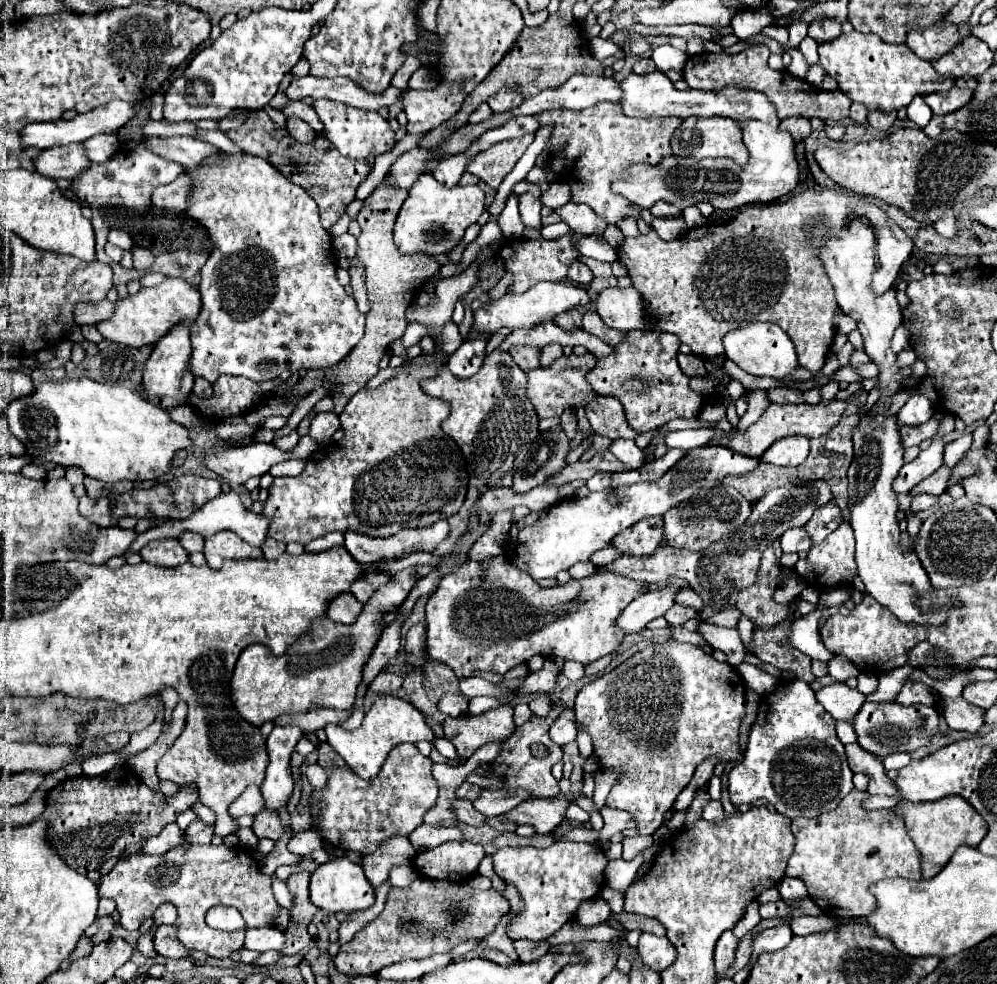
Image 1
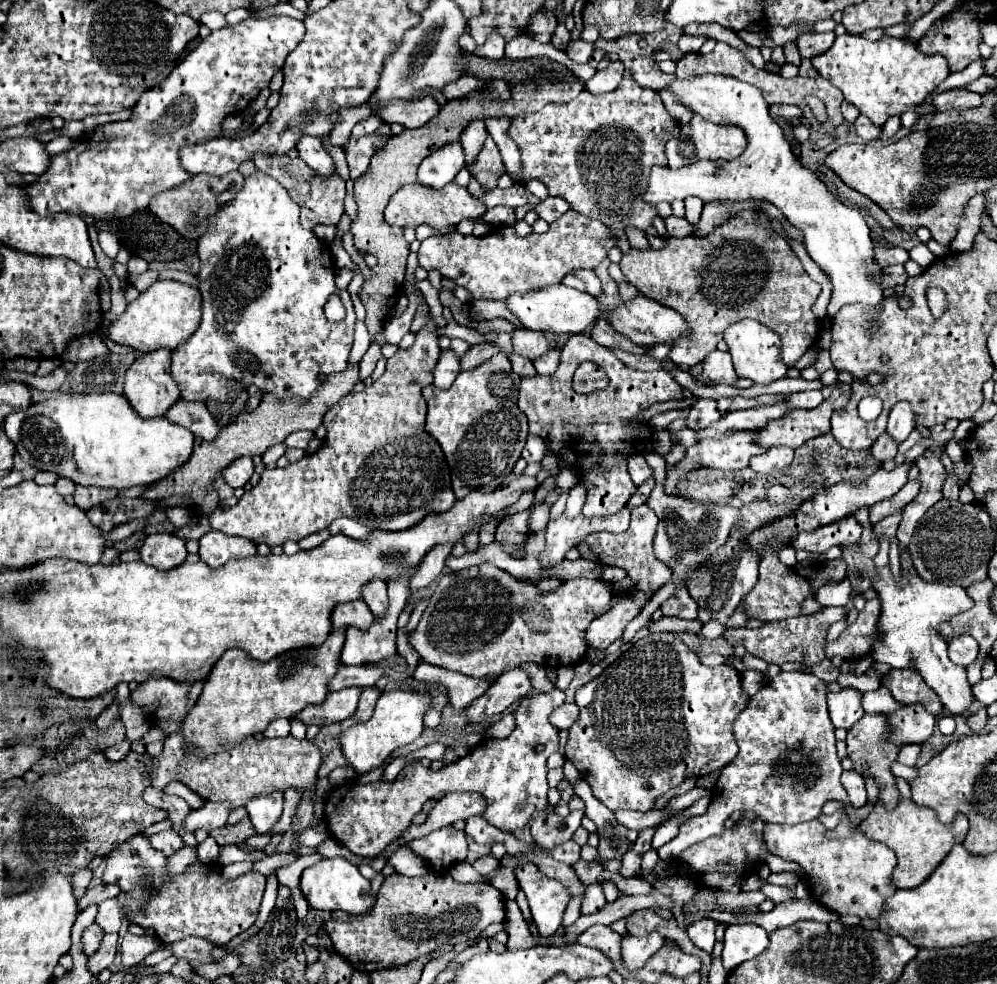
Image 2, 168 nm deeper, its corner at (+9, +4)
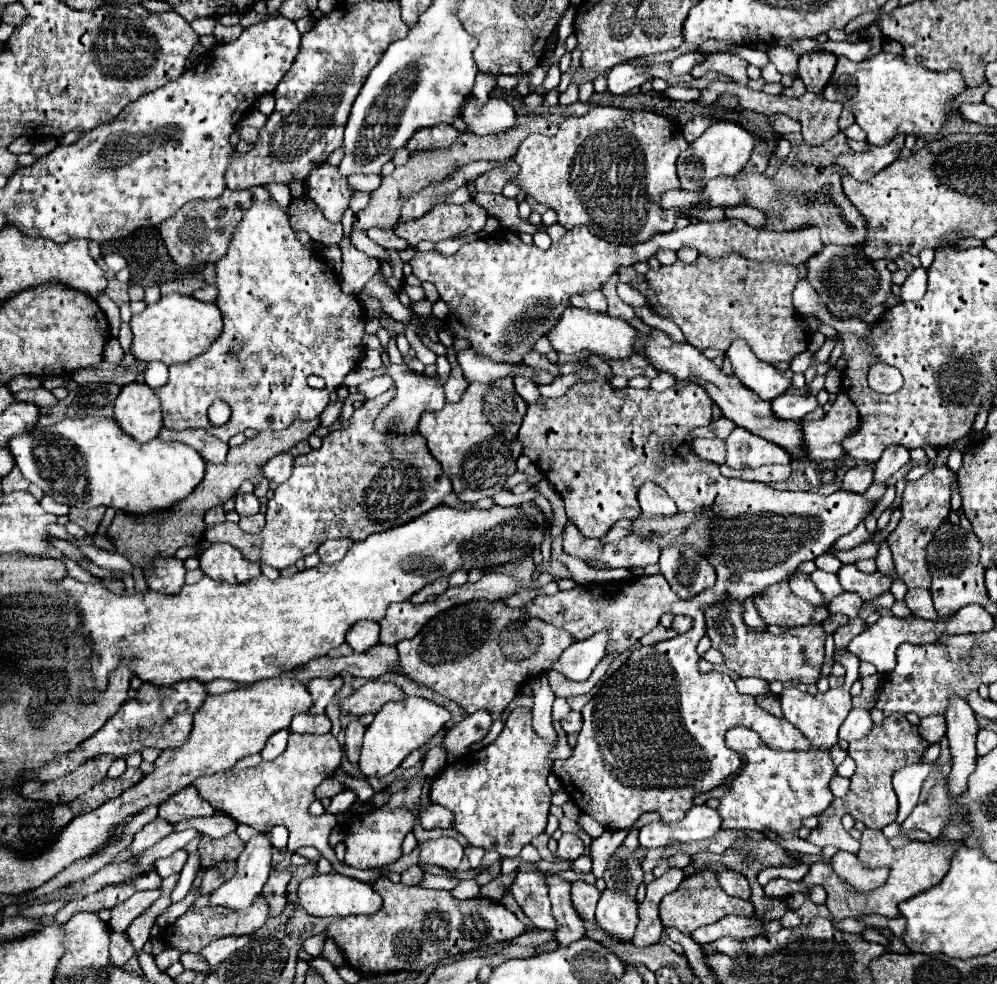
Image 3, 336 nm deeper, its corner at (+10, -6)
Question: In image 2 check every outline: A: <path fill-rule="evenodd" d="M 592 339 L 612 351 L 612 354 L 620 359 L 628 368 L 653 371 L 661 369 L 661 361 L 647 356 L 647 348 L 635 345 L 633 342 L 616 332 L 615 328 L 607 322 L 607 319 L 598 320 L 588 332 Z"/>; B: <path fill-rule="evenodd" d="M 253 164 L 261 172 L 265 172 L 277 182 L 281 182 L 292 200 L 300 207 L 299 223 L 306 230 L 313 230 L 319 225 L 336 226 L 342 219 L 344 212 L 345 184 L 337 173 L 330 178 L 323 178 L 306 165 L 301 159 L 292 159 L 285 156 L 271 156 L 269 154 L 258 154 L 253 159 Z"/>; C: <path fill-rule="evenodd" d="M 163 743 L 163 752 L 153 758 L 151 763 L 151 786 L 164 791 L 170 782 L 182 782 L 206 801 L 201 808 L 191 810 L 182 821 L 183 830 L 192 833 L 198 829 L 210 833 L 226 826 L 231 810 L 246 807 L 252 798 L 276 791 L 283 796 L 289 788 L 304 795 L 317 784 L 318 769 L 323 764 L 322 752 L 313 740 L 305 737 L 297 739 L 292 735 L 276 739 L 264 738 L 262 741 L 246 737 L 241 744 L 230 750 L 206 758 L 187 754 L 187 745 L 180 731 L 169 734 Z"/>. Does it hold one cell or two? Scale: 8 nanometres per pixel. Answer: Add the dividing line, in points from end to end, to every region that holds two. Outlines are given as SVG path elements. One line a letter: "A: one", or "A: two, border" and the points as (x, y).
A: two, border (611, 349), (617, 348), (635, 355), (646, 354)
B: one
C: two, border (206, 801), (224, 800), (231, 809)

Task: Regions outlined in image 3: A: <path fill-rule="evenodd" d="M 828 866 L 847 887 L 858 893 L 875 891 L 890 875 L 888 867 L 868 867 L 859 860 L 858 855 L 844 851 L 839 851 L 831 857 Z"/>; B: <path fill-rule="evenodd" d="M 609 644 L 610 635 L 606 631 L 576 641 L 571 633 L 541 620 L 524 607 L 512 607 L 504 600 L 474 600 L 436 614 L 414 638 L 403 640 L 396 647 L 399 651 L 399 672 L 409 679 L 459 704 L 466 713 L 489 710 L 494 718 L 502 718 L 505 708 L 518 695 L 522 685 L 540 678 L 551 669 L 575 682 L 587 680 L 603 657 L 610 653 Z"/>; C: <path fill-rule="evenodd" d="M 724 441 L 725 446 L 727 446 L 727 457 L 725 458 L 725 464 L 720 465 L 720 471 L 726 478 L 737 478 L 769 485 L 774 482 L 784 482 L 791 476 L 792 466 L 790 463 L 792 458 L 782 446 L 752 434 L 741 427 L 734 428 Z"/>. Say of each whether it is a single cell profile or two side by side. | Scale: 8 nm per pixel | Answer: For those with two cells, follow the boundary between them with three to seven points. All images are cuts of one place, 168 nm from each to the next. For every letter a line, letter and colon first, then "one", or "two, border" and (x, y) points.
A: one
B: two, border (575, 641), (561, 653), (553, 664), (554, 668)
C: two, border (725, 464), (735, 469), (757, 467), (764, 464), (789, 464)

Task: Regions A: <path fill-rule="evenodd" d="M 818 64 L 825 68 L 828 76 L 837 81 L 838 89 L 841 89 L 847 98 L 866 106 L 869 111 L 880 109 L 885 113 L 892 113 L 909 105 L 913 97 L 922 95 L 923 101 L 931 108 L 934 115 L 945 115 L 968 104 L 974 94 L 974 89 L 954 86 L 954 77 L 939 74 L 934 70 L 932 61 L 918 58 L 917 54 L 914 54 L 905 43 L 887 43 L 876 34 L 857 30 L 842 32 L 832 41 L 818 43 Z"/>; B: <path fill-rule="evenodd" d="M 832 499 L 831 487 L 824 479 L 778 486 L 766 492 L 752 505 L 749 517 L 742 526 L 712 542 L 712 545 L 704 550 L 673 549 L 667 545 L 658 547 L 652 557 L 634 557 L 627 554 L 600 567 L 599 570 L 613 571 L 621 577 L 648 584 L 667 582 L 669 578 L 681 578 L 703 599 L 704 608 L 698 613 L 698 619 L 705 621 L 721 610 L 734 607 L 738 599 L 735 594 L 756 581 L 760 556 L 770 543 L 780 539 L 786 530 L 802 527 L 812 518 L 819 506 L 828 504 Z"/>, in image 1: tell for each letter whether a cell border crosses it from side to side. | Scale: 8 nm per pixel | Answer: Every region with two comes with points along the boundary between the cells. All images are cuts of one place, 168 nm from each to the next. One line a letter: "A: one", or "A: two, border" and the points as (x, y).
A: two, border (953, 86), (944, 91), (930, 92), (922, 95)
B: one

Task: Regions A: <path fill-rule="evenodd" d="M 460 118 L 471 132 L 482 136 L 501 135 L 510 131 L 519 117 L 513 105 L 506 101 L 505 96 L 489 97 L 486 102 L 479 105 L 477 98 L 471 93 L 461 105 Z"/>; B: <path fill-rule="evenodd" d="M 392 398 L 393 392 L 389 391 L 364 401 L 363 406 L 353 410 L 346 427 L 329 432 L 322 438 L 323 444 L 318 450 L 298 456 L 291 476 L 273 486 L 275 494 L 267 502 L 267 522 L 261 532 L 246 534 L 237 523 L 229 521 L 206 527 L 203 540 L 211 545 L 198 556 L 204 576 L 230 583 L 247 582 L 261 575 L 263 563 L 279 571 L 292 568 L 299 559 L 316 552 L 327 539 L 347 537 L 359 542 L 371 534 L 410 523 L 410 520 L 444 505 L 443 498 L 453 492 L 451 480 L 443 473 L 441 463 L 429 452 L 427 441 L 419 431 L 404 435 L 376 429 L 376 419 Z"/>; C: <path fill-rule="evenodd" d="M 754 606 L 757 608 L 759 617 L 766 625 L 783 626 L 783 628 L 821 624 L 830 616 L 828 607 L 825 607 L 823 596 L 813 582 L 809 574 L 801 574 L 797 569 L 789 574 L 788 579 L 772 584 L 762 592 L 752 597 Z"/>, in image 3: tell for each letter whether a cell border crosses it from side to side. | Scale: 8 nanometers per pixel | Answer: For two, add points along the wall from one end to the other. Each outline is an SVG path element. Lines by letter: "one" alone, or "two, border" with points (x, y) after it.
A: one
B: two, border (211, 544), (213, 542), (230, 543), (248, 559), (256, 561), (260, 565)
C: two, border (788, 579), (788, 586), (797, 595), (811, 603), (824, 607)

